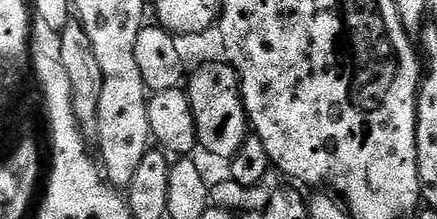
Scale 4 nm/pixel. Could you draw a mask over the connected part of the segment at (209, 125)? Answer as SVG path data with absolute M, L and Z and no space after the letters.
M223 59L211 61L201 66L192 77L190 74L185 88L197 127L198 148L215 157L235 157L249 135L243 91L239 87L239 76L235 68Z

